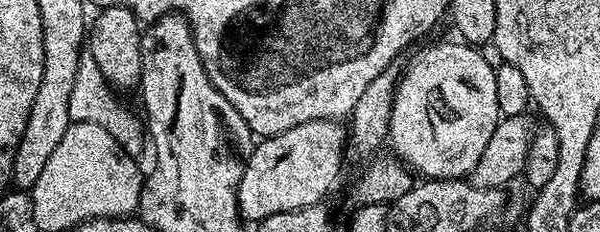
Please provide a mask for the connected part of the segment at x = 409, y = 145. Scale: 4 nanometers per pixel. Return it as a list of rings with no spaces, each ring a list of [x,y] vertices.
[[[466,42],[459,44],[431,44],[428,48],[423,48],[411,60],[411,65],[402,69],[399,77],[399,85],[395,87],[395,96],[391,99],[391,121],[387,127],[389,133],[390,151],[398,156],[412,173],[428,180],[462,180],[470,177],[471,171],[477,166],[481,153],[485,151],[485,145],[489,143],[489,138],[493,138],[493,130],[499,125],[500,114],[497,106],[497,78],[495,77],[495,68],[485,62],[482,51],[478,47],[472,46]]]

